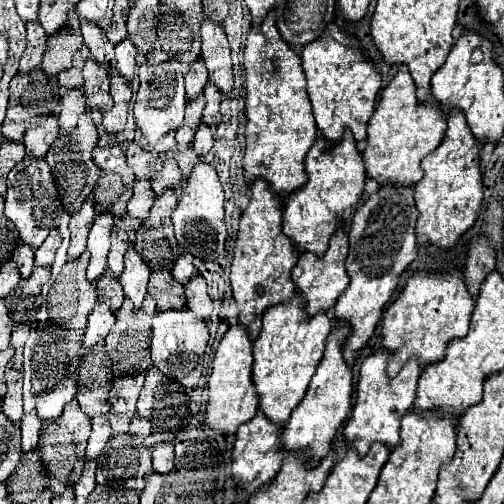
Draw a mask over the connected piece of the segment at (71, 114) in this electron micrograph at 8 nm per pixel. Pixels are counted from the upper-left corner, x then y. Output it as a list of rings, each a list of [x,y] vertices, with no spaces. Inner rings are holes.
[[[81,89],[65,91],[65,95],[61,99],[61,113],[57,115],[61,135],[67,135],[77,127],[77,119],[85,113],[85,107],[87,105],[85,105],[85,97],[83,97]]]

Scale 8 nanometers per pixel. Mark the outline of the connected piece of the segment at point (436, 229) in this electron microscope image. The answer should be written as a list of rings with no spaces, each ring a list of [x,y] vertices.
[[[451,109],[447,115],[447,131],[441,145],[421,161],[423,179],[413,185],[415,205],[419,209],[417,235],[425,235],[429,243],[449,249],[455,241],[475,223],[481,201],[483,201],[483,181],[481,181],[481,143],[471,133],[465,113],[461,109]]]

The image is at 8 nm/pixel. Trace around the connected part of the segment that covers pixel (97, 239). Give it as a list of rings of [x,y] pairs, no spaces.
[[[101,213],[89,231],[87,251],[91,253],[91,259],[89,259],[89,267],[87,267],[87,281],[91,281],[91,283],[95,283],[105,273],[111,227],[113,227],[111,213]]]

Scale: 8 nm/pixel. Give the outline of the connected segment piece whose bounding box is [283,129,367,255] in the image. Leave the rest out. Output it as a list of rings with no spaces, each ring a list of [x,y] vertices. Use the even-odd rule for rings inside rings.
[[[345,129],[341,141],[325,141],[317,137],[311,151],[305,157],[307,183],[287,195],[283,211],[283,233],[295,241],[297,247],[323,255],[329,245],[329,237],[343,221],[345,209],[353,207],[365,183],[363,155],[357,151],[357,141],[349,129]]]

